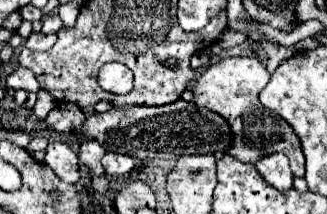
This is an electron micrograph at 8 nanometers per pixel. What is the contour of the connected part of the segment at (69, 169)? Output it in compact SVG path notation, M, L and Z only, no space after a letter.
M51 142L45 150L45 164L61 178L63 182L75 184L79 180L79 158L77 152L65 142Z

